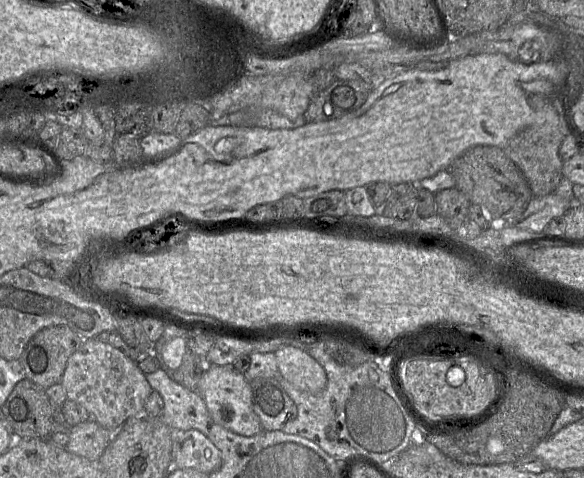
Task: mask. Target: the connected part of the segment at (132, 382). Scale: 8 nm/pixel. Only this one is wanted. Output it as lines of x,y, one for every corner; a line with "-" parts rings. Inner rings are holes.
97,338
83,340
68,359
61,384
67,399
85,407
90,418
106,429
118,430
128,419
144,413
145,402
153,389
138,363
121,350

